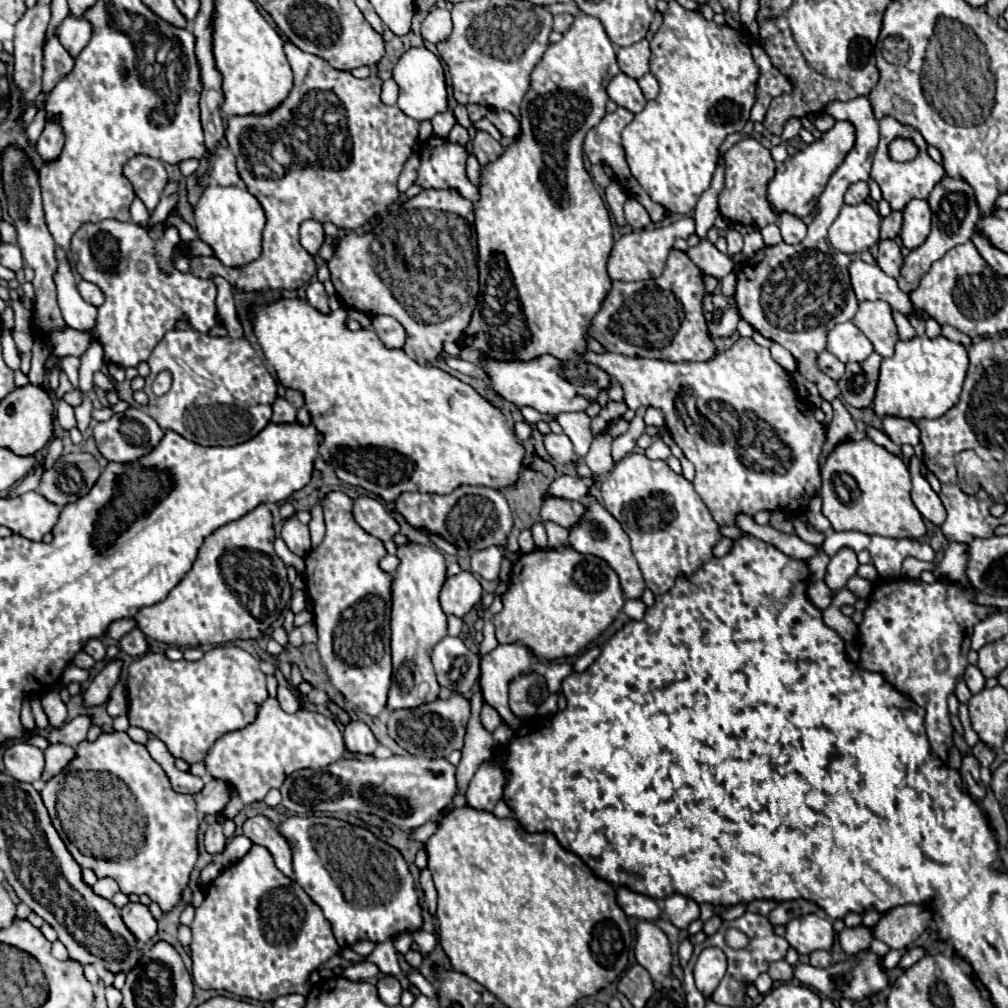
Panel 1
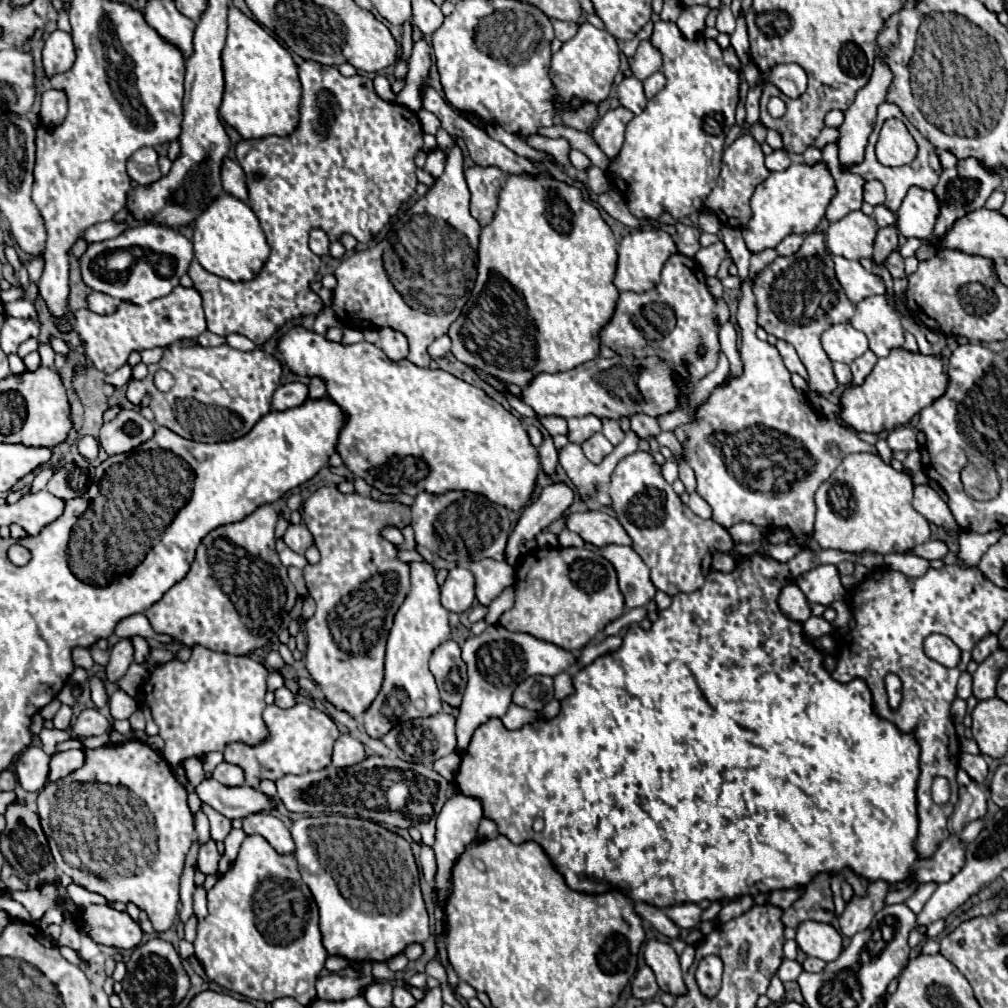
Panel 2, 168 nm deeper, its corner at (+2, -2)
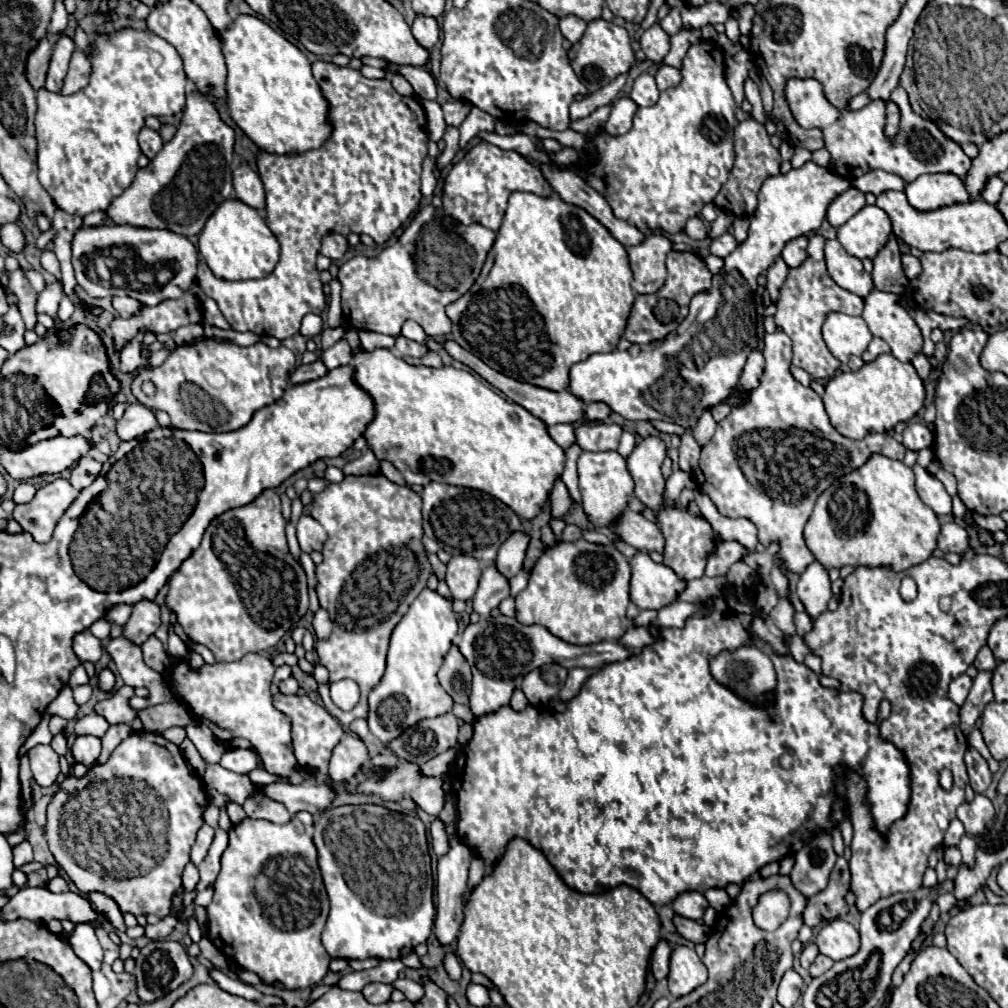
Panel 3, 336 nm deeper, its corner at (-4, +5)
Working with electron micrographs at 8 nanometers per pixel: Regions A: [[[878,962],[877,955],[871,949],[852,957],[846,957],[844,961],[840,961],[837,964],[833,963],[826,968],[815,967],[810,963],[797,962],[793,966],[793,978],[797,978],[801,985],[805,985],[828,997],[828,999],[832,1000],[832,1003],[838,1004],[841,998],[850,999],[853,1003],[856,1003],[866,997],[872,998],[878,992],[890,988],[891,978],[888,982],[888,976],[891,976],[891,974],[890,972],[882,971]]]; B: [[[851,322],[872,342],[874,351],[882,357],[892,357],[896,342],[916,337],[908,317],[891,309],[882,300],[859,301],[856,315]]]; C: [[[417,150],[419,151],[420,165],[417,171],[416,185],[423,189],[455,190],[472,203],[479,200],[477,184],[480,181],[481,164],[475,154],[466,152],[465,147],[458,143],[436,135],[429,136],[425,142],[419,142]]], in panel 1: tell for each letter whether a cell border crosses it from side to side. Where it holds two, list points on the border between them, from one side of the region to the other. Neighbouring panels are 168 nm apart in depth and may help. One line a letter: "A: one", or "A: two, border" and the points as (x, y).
A: one
B: two, border (893, 309), (891, 315), (899, 338)
C: two, border (467, 152), (464, 165), (465, 172), (467, 177), (476, 185)

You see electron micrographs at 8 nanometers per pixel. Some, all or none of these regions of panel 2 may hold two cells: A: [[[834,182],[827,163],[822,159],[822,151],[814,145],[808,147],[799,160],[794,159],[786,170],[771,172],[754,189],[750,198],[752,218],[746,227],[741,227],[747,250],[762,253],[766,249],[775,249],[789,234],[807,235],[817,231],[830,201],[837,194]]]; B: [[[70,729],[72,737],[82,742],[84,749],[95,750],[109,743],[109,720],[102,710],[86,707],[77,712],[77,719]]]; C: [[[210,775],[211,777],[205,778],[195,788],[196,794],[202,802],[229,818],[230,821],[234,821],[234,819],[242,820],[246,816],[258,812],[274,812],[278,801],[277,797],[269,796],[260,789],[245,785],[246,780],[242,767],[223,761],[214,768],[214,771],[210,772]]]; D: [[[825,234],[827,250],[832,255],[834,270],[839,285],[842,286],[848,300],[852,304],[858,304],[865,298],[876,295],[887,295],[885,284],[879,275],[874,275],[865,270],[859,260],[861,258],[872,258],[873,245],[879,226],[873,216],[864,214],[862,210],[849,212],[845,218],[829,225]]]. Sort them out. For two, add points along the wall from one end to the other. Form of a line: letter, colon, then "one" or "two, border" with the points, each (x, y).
A: two, border (799, 159), (808, 165), (823, 161)
B: two, border (108, 733), (92, 735), (76, 737)
C: two, border (211, 777), (213, 776), (226, 785), (244, 785)
D: two, border (832, 255), (841, 255), (858, 261)

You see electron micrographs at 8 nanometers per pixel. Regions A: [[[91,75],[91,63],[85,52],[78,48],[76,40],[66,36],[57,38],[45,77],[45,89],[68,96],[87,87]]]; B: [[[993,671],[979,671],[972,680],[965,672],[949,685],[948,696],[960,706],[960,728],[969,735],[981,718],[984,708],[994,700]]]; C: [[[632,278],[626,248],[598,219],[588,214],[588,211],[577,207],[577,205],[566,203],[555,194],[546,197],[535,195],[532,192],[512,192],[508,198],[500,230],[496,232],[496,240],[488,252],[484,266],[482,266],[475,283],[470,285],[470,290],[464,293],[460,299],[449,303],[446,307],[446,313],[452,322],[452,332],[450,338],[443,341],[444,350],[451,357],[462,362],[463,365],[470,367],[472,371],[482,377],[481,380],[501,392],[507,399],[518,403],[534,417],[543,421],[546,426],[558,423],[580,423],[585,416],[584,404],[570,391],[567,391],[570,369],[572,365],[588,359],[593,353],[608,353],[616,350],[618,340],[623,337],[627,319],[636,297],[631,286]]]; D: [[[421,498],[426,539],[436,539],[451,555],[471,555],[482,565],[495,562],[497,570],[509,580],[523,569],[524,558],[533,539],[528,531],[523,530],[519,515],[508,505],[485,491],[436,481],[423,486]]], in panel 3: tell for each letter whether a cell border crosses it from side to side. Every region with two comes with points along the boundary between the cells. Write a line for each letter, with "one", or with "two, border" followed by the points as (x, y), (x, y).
A: two, border (77, 46), (72, 51), (59, 91)
B: two, border (973, 680), (968, 694), (960, 706)
C: two, border (449, 338), (455, 340), (495, 370), (518, 380), (551, 390), (566, 390)
D: two, border (522, 530), (515, 530), (500, 545), (495, 561)

